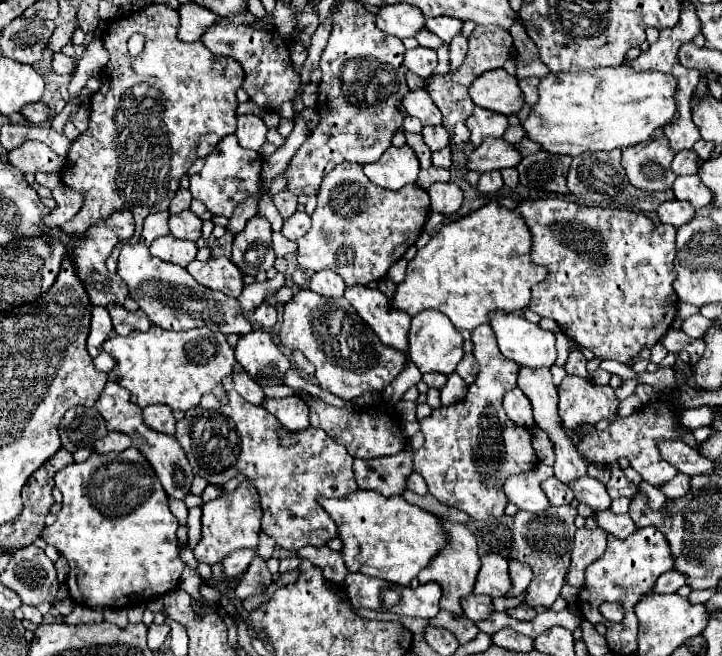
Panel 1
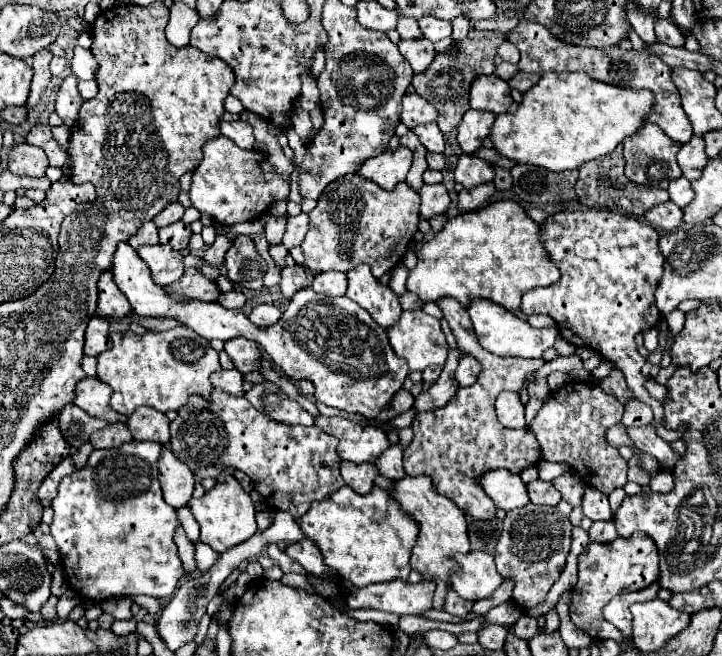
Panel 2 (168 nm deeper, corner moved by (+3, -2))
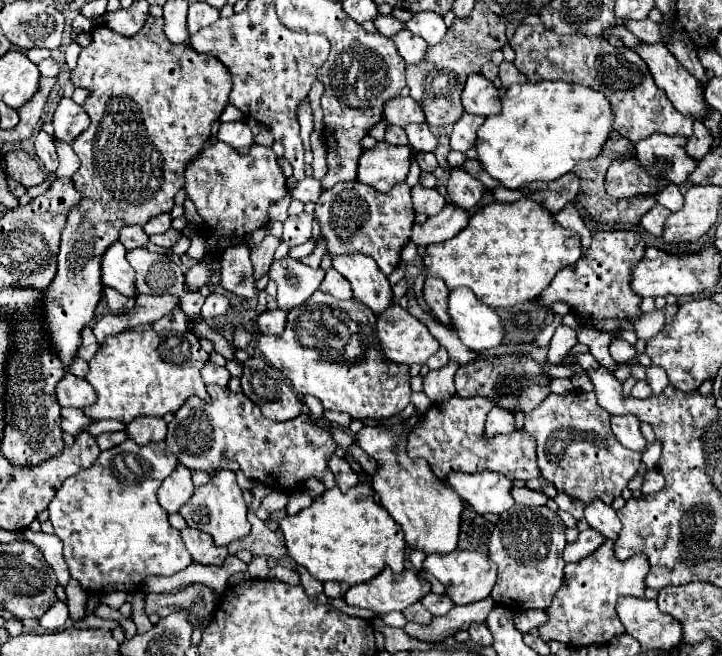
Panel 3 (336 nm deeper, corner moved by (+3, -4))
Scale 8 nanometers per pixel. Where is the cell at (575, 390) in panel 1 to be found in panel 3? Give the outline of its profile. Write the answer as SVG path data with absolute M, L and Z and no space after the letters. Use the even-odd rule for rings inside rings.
M570 392L566 396L550 394L540 404L540 408L534 408L530 414L526 414L524 430L538 444L538 466L540 466L542 478L554 484L558 492L564 492L576 500L582 500L584 506L590 504L592 500L602 500L604 504L610 506L640 468L640 452L628 450L616 440L616 436L610 430L610 414L596 404L594 392Z

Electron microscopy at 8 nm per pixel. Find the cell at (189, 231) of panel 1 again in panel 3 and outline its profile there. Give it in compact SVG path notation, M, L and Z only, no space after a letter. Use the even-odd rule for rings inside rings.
M168 228L168 232L162 232L162 234L154 234L154 236L150 236L150 242L156 244L156 246L170 248L178 238L180 238L180 232L174 230L174 228Z

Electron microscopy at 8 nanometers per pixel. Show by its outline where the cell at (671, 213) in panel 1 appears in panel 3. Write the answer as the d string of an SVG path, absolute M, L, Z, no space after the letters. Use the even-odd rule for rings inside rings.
M656 204L652 210L648 210L648 212L642 216L640 226L642 226L648 234L652 234L652 236L662 236L662 228L664 228L664 222L666 222L668 216L670 216L668 208Z

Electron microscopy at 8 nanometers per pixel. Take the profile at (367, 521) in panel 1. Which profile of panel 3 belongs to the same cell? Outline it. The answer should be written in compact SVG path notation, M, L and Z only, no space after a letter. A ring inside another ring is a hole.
M356 484L350 492L340 492L340 488L326 490L322 496L312 500L310 508L300 510L294 516L284 516L278 524L284 532L284 542L290 552L290 556L296 560L298 566L304 566L314 578L326 582L348 582L350 586L362 584L364 580L372 580L384 566L390 566L392 572L404 570L404 558L406 558L406 542L402 528L392 520L392 516L374 502L374 490L366 484Z

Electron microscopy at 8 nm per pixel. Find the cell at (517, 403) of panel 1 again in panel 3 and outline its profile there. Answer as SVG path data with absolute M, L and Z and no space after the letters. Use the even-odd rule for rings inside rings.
M492 408L486 418L484 426L484 438L492 438L496 434L510 434L514 432L514 414L502 408Z

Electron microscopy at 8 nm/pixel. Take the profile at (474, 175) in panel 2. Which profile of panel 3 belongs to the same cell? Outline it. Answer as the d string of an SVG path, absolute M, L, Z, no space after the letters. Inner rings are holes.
M454 168L450 172L446 188L448 188L446 204L462 208L462 210L472 210L480 202L482 194L486 192L484 186L474 176L470 176L468 172L460 168Z

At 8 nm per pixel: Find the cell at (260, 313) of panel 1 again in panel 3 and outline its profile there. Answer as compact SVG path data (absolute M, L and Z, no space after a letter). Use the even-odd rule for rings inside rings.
M276 308L276 310L266 310L258 316L258 326L260 326L260 332L262 334L268 334L268 336L276 336L280 332L284 332L286 328L286 312Z

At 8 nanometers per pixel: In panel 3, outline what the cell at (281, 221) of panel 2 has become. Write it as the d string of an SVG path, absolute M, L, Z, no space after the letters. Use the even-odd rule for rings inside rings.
M268 234L258 246L252 248L250 260L252 260L252 266L254 266L254 280L260 280L268 272L278 244L280 244L280 240L276 236Z

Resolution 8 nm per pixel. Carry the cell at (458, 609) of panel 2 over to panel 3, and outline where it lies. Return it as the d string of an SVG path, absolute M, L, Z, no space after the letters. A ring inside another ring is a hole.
M434 592L426 594L424 600L420 600L422 606L432 614L432 616L442 616L444 612L450 612L454 606L452 606L452 600L448 596L438 596Z

